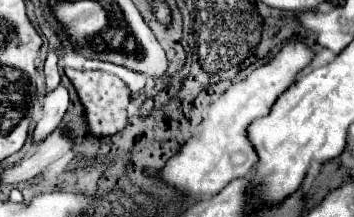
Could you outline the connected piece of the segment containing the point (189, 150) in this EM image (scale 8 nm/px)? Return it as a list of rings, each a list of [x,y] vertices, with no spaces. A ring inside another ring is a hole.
[[[288,41],[270,63],[256,67],[244,81],[230,85],[220,95],[220,99],[210,105],[202,121],[202,137],[188,139],[184,147],[172,159],[168,159],[166,167],[160,171],[158,177],[164,183],[178,187],[192,197],[212,197],[220,193],[230,181],[246,177],[250,173],[250,167],[258,161],[258,155],[246,135],[248,125],[254,119],[270,113],[276,99],[296,81],[296,75],[312,59],[314,51],[306,43]]]

